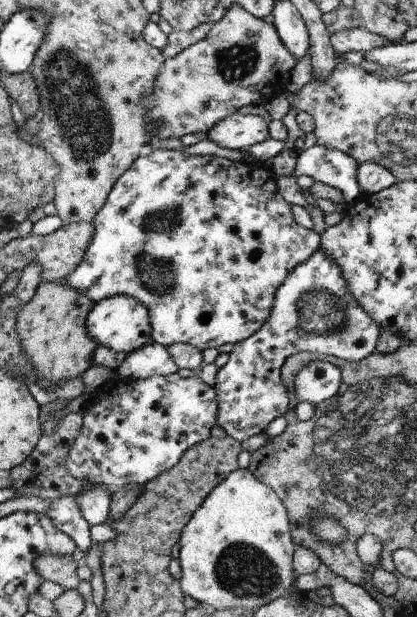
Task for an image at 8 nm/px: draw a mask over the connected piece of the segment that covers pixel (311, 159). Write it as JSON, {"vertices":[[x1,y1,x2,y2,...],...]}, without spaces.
{"vertices":[[315,145,299,153,292,177,306,175,314,181,340,190,345,203,350,204,359,197,360,186,357,180,358,163,348,154]]}

